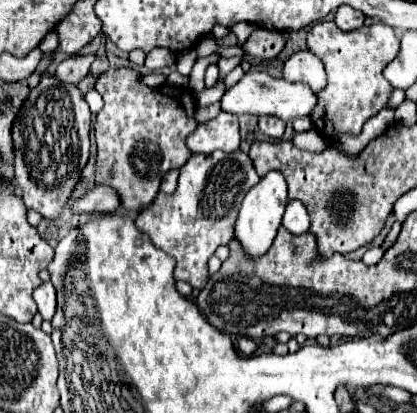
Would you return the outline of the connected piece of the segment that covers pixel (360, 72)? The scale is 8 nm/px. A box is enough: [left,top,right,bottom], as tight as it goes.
[307,21,399,139]

